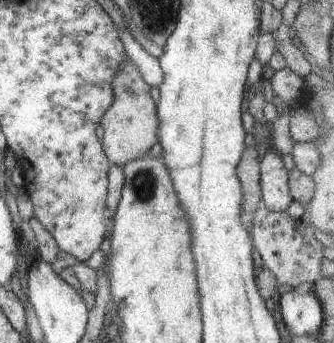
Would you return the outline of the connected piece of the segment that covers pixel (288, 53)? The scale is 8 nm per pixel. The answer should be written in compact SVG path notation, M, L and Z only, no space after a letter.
M283 23L274 31L273 35L276 39L275 51L284 57L287 67L294 74L305 80L313 71L313 66L307 55L304 55L304 51L292 43L293 32L290 27Z

